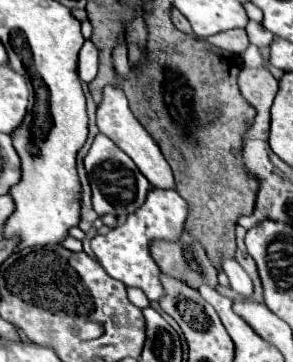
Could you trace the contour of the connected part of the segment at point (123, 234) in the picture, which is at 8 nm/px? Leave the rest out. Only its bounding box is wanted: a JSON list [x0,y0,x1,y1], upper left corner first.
[91,189,189,301]

